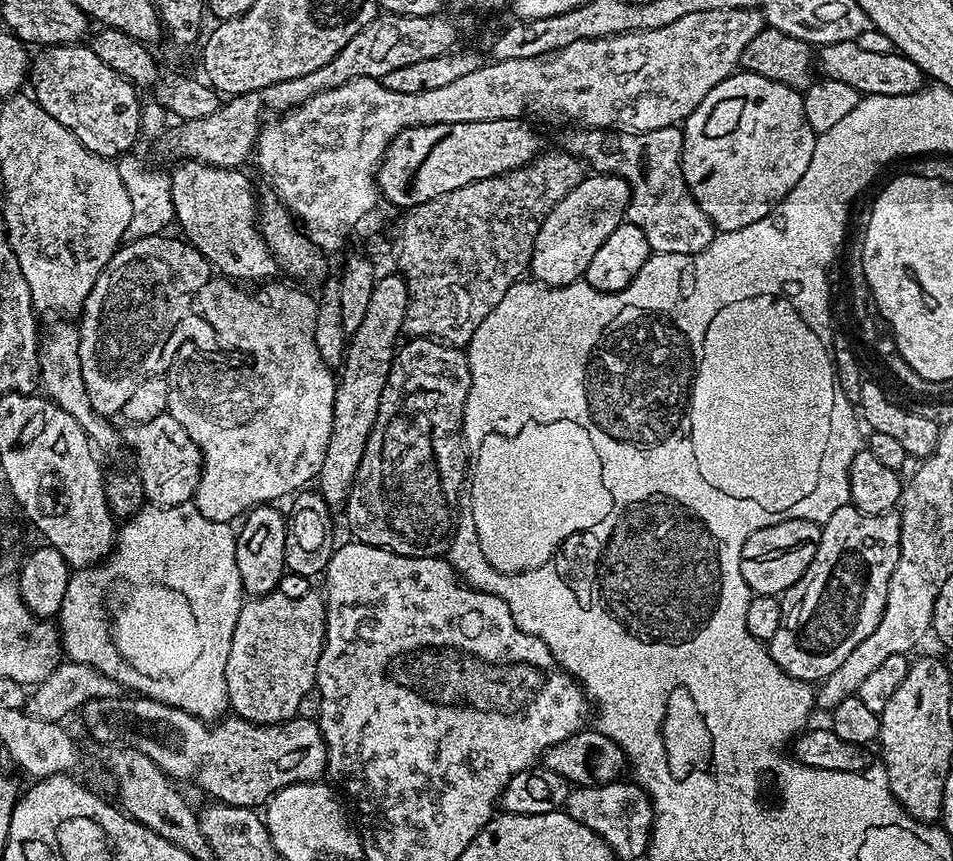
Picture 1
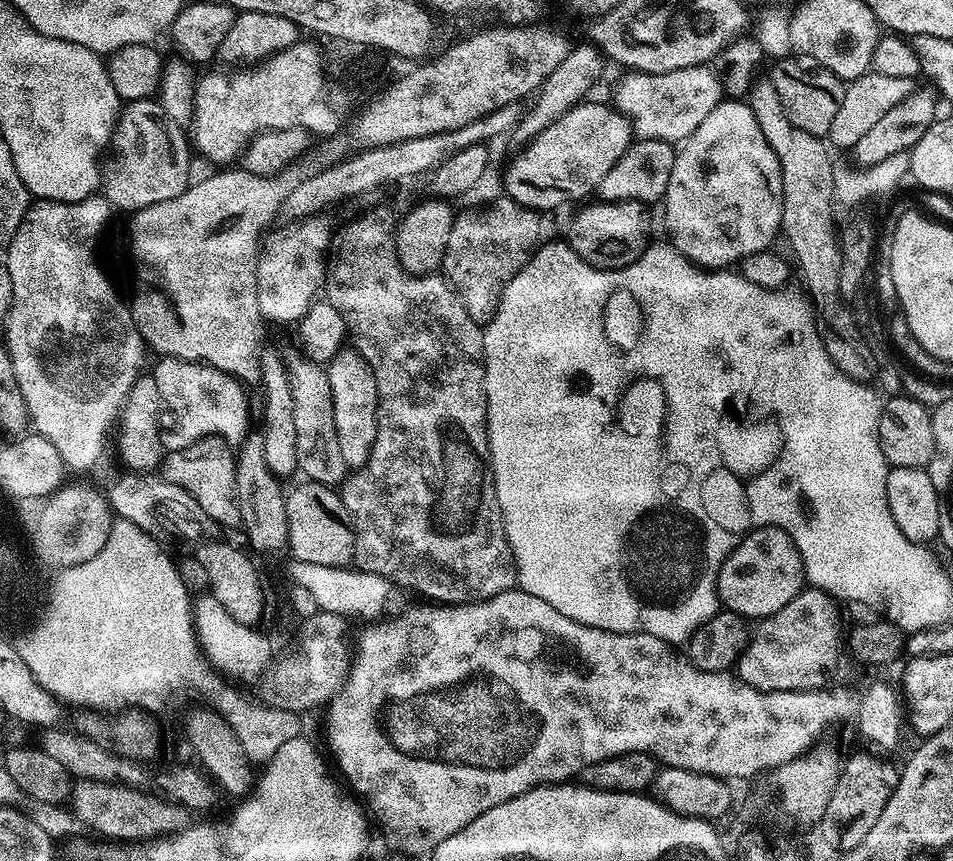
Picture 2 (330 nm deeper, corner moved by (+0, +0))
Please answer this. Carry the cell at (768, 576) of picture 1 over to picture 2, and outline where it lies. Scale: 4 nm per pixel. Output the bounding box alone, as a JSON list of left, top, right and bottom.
[716,528,806,618]

